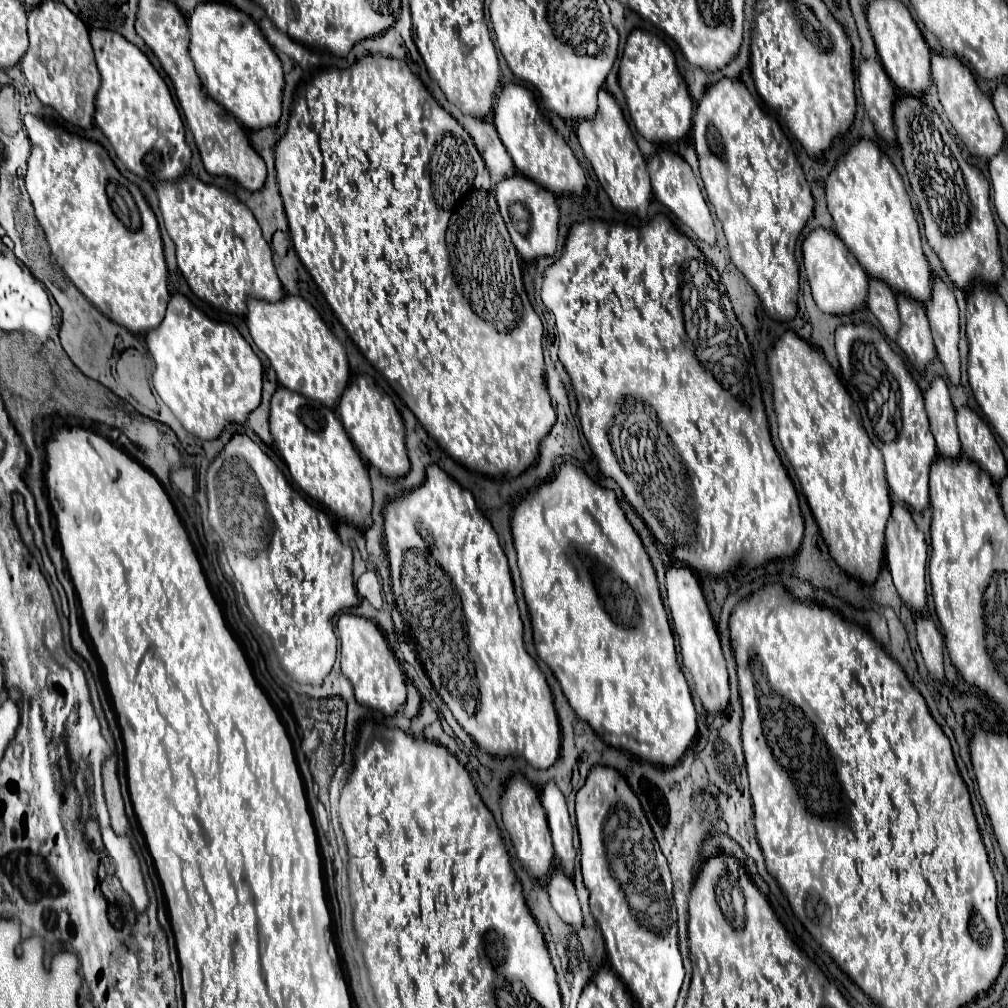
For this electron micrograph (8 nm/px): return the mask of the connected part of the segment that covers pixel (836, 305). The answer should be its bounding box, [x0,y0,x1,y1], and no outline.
[802,229,868,313]

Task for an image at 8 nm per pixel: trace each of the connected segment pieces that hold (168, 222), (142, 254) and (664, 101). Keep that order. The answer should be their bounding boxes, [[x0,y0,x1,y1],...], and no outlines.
[[156,175,284,315],[24,115,171,333],[618,29,694,143]]

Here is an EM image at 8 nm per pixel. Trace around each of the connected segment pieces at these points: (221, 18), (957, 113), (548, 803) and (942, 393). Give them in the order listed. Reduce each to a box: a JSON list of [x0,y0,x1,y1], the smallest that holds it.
[[188,3,284,129],[932,53,1004,157],[542,781,574,875],[924,377,960,459]]

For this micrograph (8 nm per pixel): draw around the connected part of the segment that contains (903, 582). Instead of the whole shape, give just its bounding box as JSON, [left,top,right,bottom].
[886,503,928,613]

